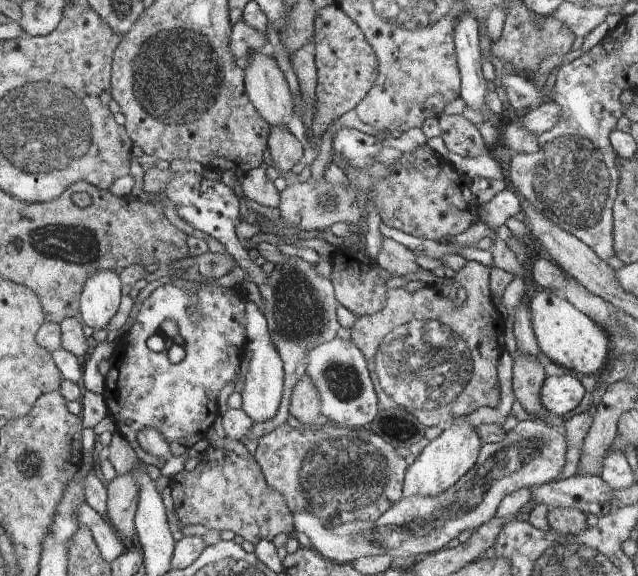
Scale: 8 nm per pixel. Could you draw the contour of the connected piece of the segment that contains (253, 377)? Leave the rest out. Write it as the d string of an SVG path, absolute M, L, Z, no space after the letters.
M254 302L246 304L246 326L248 326L249 342L248 350L250 355L244 367L244 377L239 387L242 395L242 408L252 422L267 422L278 413L278 404L280 404L280 396L282 396L282 356L278 354L274 342L272 342L272 334L270 334L269 323L266 316L258 310L258 306Z

